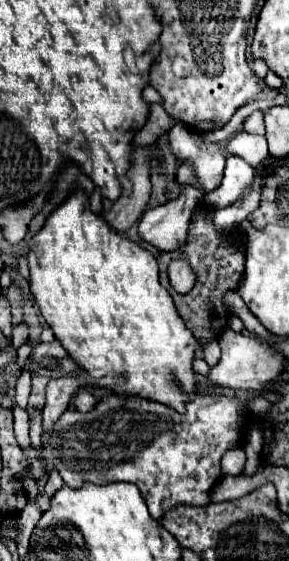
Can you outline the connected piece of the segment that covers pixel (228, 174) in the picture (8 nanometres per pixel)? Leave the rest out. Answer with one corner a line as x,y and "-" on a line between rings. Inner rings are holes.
228,156
226,158
226,168
224,168
224,178
222,184
206,194
206,204
214,208
224,208
230,206
230,202
238,200
240,194
248,188
248,184
254,178
254,168
248,166
248,162
240,160
238,156

